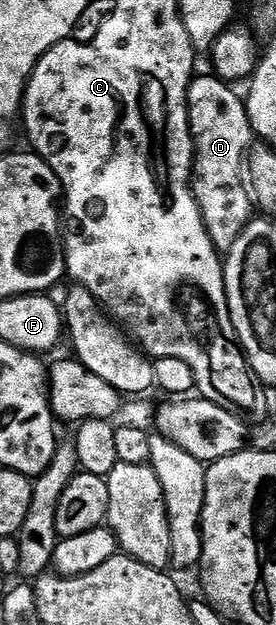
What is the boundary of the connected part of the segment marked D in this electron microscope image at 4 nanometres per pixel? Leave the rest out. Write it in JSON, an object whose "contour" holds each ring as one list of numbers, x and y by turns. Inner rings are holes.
{"contour":[[198,74,189,83,187,93,187,106,189,107,189,128,193,134,193,170,191,172,191,186,193,196,201,216,205,219,205,228,218,252,228,253,235,245,235,241,243,233,243,229,251,222,255,215,255,203,251,198,248,186,240,187,235,180,244,176,247,171,247,151,245,147,252,148,255,143,253,126,249,120,249,114,245,108,245,100,239,94,232,91,226,80,217,78,216,74]]}

